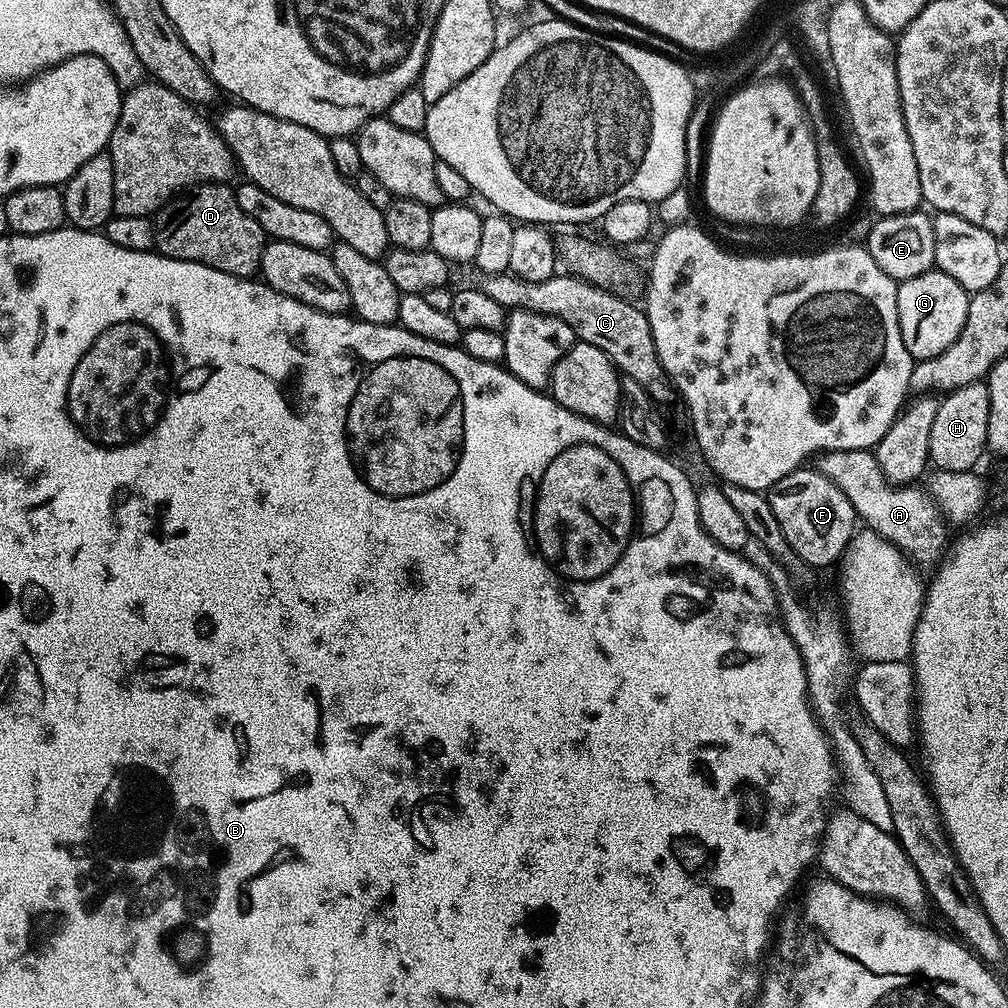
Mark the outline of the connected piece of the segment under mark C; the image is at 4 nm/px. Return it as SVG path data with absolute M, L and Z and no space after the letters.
M501 274L487 277L483 282L484 292L506 310L521 308L566 322L566 326L574 330L577 341L598 346L598 350L605 352L627 379L629 376L654 399L661 400L664 404L677 399L678 393L672 383L672 377L668 375L656 353L648 313L643 307L567 274L557 274L542 282L526 282L510 274Z

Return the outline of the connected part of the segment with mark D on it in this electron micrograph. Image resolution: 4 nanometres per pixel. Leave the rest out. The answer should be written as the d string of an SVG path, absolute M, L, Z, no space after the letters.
M227 183L205 184L199 190L193 191L192 196L184 204L184 209L173 220L159 225L156 234L156 248L160 255L169 256L175 260L198 262L202 266L210 266L214 270L222 270L222 274L230 274L237 278L252 278L260 272L260 263L264 254L266 237L262 226L238 206L235 191Z

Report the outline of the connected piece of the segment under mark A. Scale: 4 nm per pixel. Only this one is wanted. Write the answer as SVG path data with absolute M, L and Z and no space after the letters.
M869 449L834 451L840 456L840 480L835 480L836 476L828 477L842 490L854 506L857 517L867 527L877 531L912 558L928 556L936 551L939 553L945 547L948 540L944 530L945 523L940 521L937 509L926 499L923 491L918 492L914 486L896 487L888 484L875 455Z

